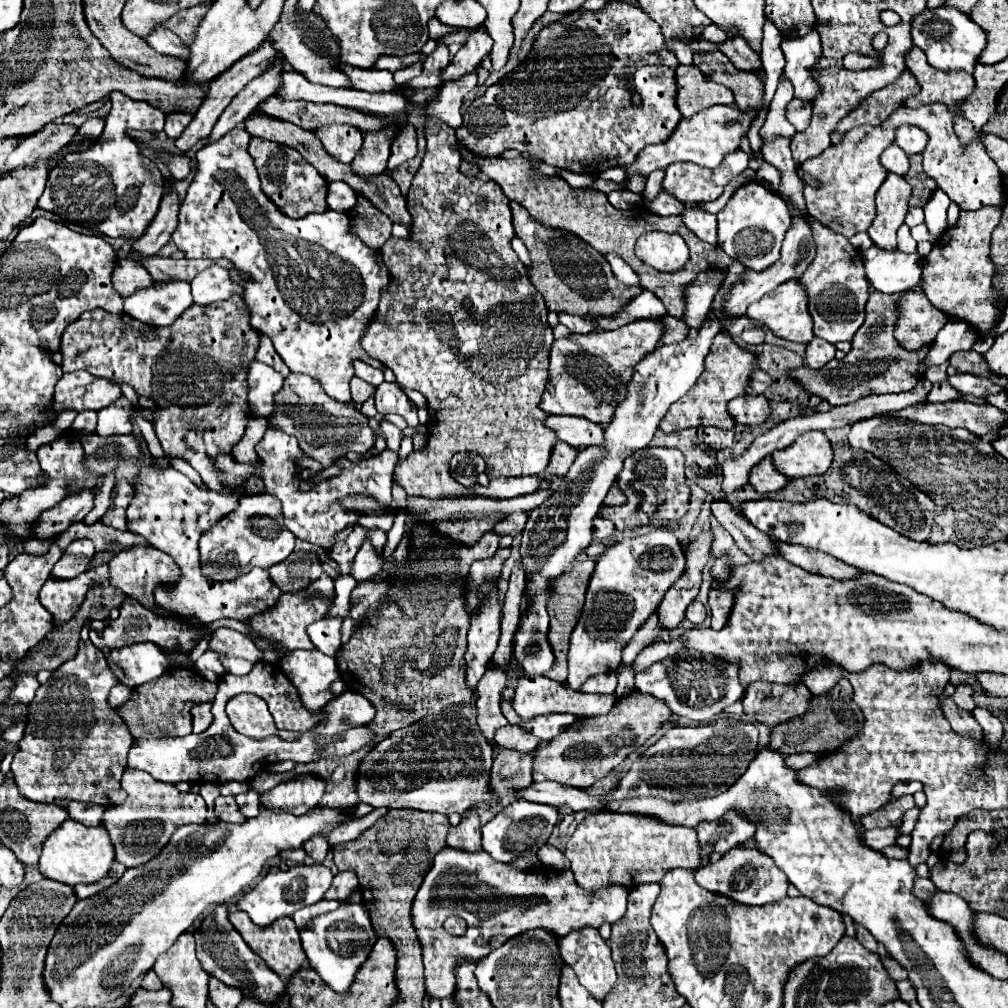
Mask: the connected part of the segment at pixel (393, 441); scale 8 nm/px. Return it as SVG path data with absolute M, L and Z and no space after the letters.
M382 420L382 422L380 422L380 432L384 434L386 444L388 444L388 448L390 448L390 450L398 450L398 448L400 448L400 442L402 442L402 432L400 432L394 424L390 424L390 422Z

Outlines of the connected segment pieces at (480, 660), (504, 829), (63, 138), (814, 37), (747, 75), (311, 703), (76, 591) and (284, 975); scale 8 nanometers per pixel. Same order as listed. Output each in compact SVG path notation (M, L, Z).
M484 586L482 594L488 596L488 602L478 612L478 618L470 622L468 632L468 648L464 654L466 660L466 684L474 690L480 682L486 666L496 650L500 636L500 604L498 604L498 588Z
M516 800L498 812L488 824L482 826L482 848L498 862L512 862L516 858L530 858L540 846L544 846L558 820L558 810L548 804L534 804L528 800Z
M48 122L42 126L42 130L24 136L20 146L8 156L4 170L12 170L16 166L24 166L24 164L32 164L32 160L52 154L58 148L62 148L64 144L68 144L74 136L78 134L78 128L72 124L56 124L56 122Z
M812 30L808 36L800 40L784 40L782 42L782 52L786 56L786 66L784 74L788 80L794 84L796 98L806 98L814 100L820 94L818 80L812 78L814 64L820 60L820 36L816 30Z
M728 58L728 68L726 70L708 70L704 72L708 80L714 80L718 84L728 86L734 92L736 104L740 110L744 108L762 108L762 94L764 94L764 86L762 80L756 72L746 72L746 70L738 70L732 60Z
M318 650L292 652L288 660L280 662L280 668L296 684L306 710L314 712L332 698L328 686L338 680L338 668L334 658L324 656Z
M108 566L96 568L96 572L92 572L92 576L88 576L88 572L84 572L84 574L76 576L74 580L60 580L60 578L46 580L42 594L40 594L40 602L54 616L56 624L68 622L78 612L88 588L90 588L88 580L106 582Z
M238 910L238 912L232 912L232 914L228 916L228 920L230 920L232 926L240 932L240 936L246 940L246 944L248 944L248 946L268 964L268 968L272 968L284 982L288 982L290 976L304 966L306 956L304 956L304 948L302 948L302 942L300 942L300 932L296 930L296 924L294 924L292 918L286 916L286 918L276 920L276 922L270 924L270 926L256 926L256 924L252 924L252 920L250 920L250 916L248 916L246 912Z

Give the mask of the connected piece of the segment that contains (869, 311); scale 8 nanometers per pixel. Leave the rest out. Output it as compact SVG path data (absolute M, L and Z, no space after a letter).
M872 286L868 290L870 290L870 298L866 304L866 320L858 328L856 336L852 338L852 350L842 360L834 360L826 368L812 370L812 368L804 366L804 368L792 372L792 376L798 378L800 384L808 392L822 396L832 406L856 402L870 394L882 392L882 388L884 388L884 394L908 392L918 384L920 378L924 378L924 374L928 370L928 366L924 364L924 358L930 350L928 344L920 350L906 350L894 338L894 328L900 318L898 302L904 292L882 294L882 292L876 292Z

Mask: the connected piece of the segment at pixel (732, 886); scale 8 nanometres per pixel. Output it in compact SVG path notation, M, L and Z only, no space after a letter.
M744 844L730 848L726 854L722 854L718 862L694 870L694 878L702 888L712 890L716 894L724 894L742 904L776 902L786 896L786 888L788 888L788 878L784 876L784 872L780 872L780 868L776 868L774 860L764 856L764 852L760 852L758 848L750 848Z

